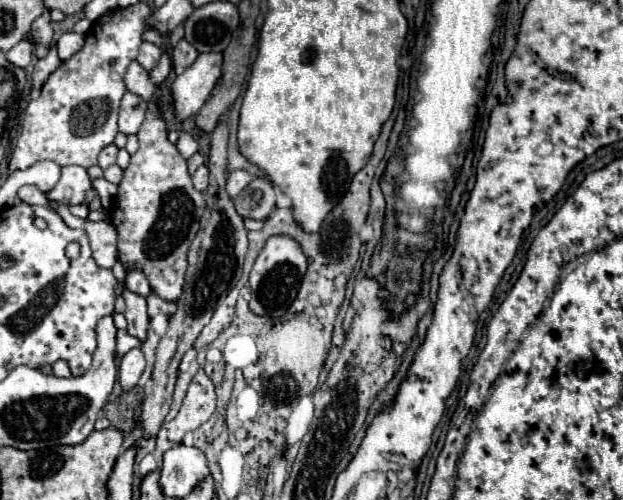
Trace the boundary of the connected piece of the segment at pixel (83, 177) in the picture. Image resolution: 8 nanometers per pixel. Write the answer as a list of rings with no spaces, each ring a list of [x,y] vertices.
[[[65,166],[61,172],[59,182],[53,190],[45,192],[47,200],[57,200],[59,204],[73,206],[73,204],[85,204],[85,194],[91,188],[91,178],[87,176],[87,170],[81,166]]]

